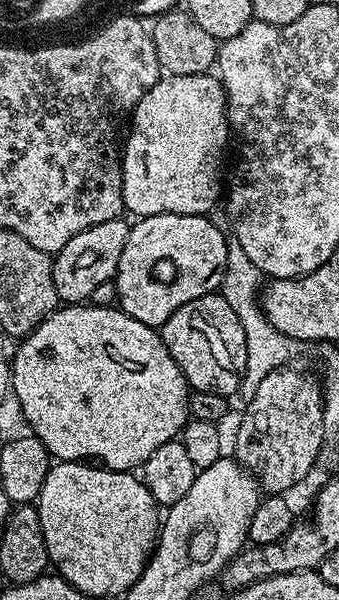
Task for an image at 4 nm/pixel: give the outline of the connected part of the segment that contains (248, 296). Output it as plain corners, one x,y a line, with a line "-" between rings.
229,239
227,271
219,292
227,299
227,303
231,303
231,311
239,315
239,323
243,323
243,335
247,335
247,367
243,378
243,389
249,395
255,392
259,383
263,383
263,379
267,379
267,375
271,375
271,371
288,366
292,362
289,360
303,349
302,342
291,339
277,331
275,327
271,327
271,323
265,318
265,312
261,310
259,294
262,288
263,274
259,271
259,267
255,267
255,263
247,259
243,247
239,247
235,239

